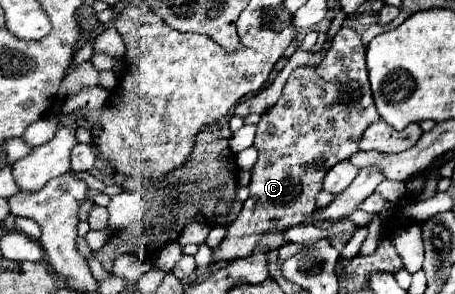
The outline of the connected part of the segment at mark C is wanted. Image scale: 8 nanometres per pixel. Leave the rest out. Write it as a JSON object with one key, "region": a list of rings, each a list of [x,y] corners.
{"region":[[[343,26],[331,40],[331,50],[327,52],[321,66],[315,70],[303,66],[295,68],[283,88],[283,96],[279,98],[279,102],[261,116],[253,144],[259,150],[259,158],[253,166],[253,176],[249,184],[251,196],[243,204],[243,210],[237,216],[237,220],[227,228],[225,240],[213,252],[213,260],[249,256],[249,252],[255,250],[255,244],[259,242],[259,236],[263,232],[275,232],[275,228],[289,228],[301,224],[307,216],[311,216],[311,212],[317,210],[315,202],[323,186],[323,176],[337,162],[347,160],[349,156],[359,152],[359,138],[363,136],[365,128],[369,128],[377,120],[379,114],[375,110],[375,102],[371,96],[371,86],[365,68],[365,46],[361,42],[361,34],[353,28]]]}

